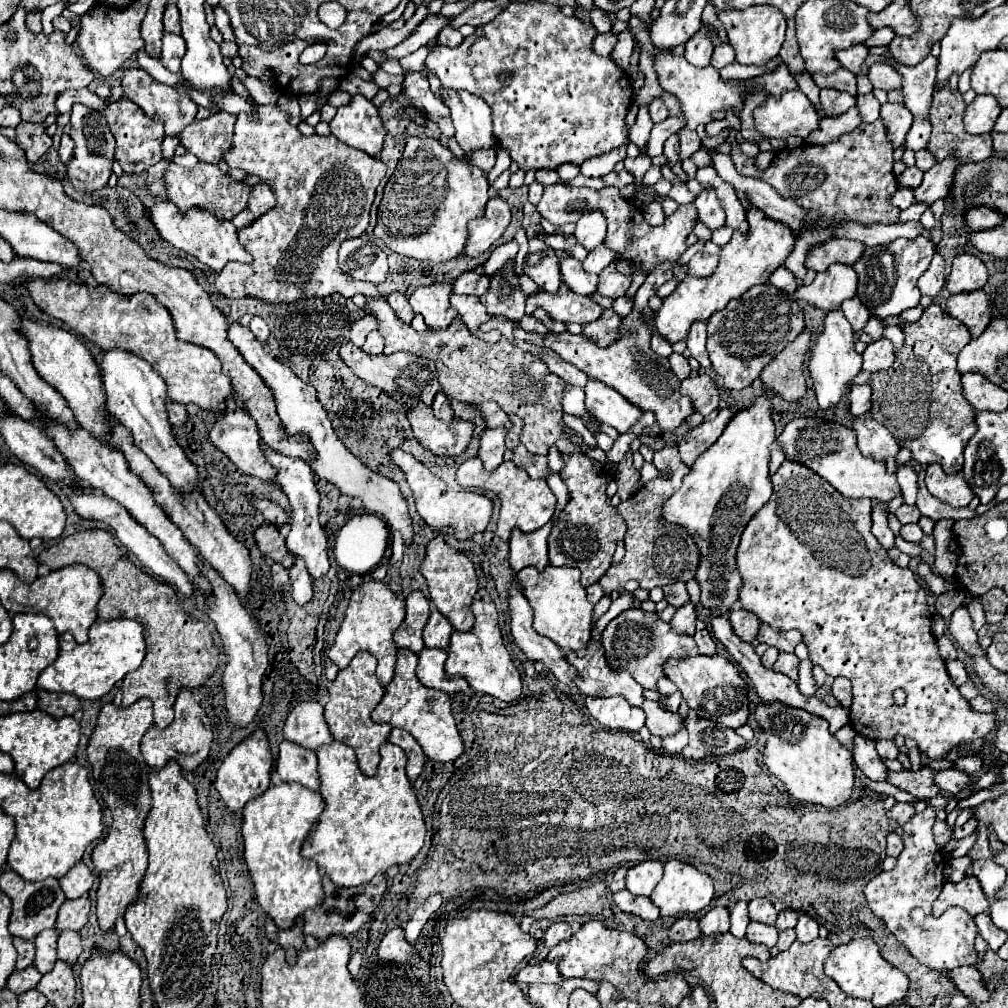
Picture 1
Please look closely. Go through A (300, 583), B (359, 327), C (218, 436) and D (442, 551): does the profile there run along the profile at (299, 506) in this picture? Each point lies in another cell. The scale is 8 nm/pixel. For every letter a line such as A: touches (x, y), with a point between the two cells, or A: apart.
A: touches (306, 567)
B: apart
C: touches (270, 464)
D: apart

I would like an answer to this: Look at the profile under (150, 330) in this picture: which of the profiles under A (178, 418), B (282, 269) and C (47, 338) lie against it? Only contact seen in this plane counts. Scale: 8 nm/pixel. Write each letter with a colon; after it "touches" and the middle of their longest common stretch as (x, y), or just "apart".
A: touches (176, 402)
B: apart
C: touches (76, 334)

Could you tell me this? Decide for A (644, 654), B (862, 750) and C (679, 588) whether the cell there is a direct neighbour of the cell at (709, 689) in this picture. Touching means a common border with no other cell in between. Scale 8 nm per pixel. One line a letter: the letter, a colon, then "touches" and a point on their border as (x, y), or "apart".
A: touches (677, 660)
B: apart
C: apart

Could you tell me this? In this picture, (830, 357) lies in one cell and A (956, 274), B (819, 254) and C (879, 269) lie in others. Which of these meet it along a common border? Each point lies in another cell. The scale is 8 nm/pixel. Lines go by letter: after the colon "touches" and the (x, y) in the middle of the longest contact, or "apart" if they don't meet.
A: apart
B: apart
C: apart

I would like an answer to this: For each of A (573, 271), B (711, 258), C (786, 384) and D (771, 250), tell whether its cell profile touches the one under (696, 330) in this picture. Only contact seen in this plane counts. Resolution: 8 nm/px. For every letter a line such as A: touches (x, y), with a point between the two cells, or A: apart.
A: apart
B: apart
C: apart
D: touches (692, 324)

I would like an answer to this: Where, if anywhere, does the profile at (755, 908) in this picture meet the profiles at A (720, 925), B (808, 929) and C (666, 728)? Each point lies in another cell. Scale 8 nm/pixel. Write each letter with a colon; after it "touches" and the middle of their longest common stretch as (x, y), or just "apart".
A: apart
B: apart
C: apart

